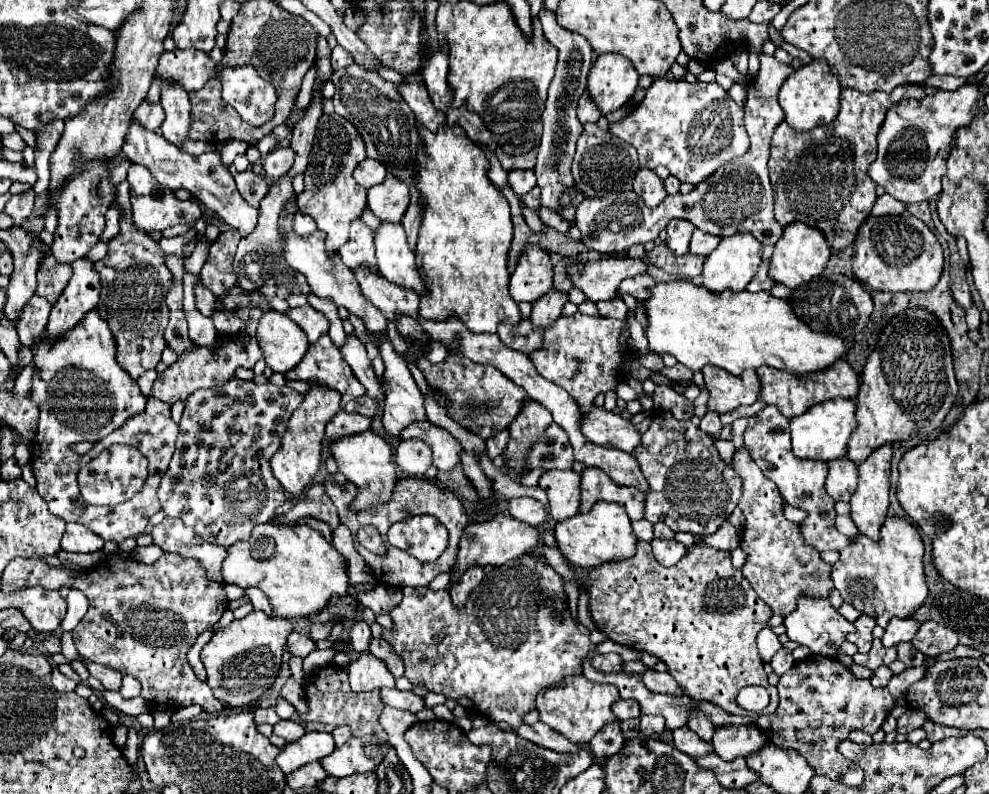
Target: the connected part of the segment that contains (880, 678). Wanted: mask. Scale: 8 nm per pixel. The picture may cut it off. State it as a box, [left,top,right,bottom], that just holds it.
[870,665,892,687]

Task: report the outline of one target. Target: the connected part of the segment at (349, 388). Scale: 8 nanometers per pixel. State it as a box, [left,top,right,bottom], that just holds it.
[286,335,366,405]

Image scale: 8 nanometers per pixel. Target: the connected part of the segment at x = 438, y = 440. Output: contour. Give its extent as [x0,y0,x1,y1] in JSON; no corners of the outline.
[400,421,462,471]

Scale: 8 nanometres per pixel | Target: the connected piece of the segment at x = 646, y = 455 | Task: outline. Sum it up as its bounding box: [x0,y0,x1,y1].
[632,411,742,535]

